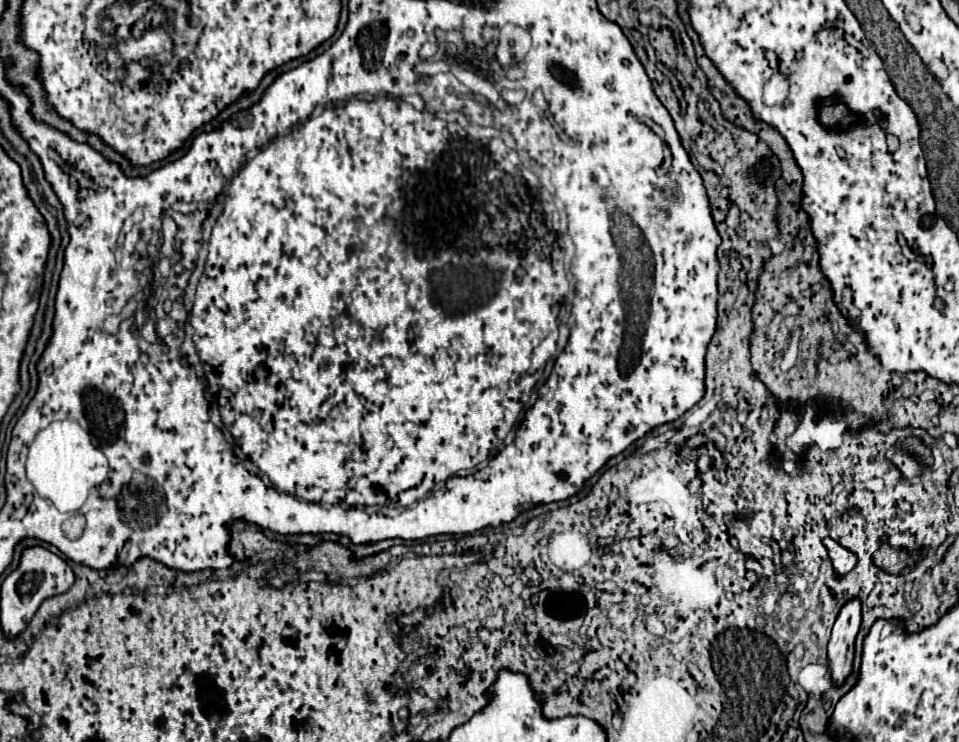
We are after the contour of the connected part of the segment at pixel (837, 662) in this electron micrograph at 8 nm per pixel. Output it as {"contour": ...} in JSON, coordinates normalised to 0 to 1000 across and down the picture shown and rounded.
{"contour":[[[893,805],[884,807],[868,842],[868,856],[863,864],[863,888],[865,907],[870,920],[878,920],[880,912],[888,904],[891,885],[891,861],[897,848],[897,810]]]}

